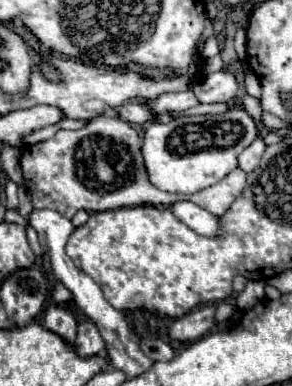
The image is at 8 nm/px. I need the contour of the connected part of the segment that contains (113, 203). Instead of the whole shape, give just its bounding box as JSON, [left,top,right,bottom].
[21,115,247,219]

